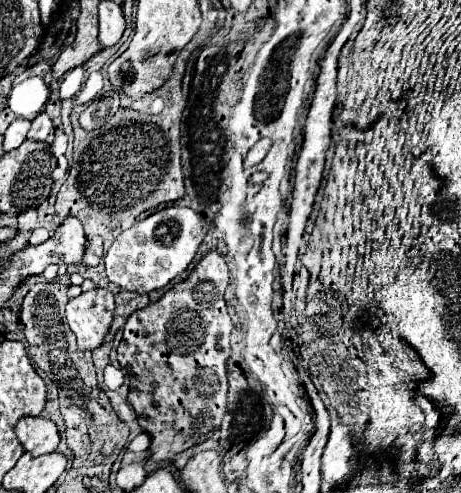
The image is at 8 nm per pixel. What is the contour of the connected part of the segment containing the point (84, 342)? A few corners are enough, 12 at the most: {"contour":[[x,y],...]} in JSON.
{"contour":[[92,288],[72,298],[66,318],[78,350],[102,346],[114,296]]}

